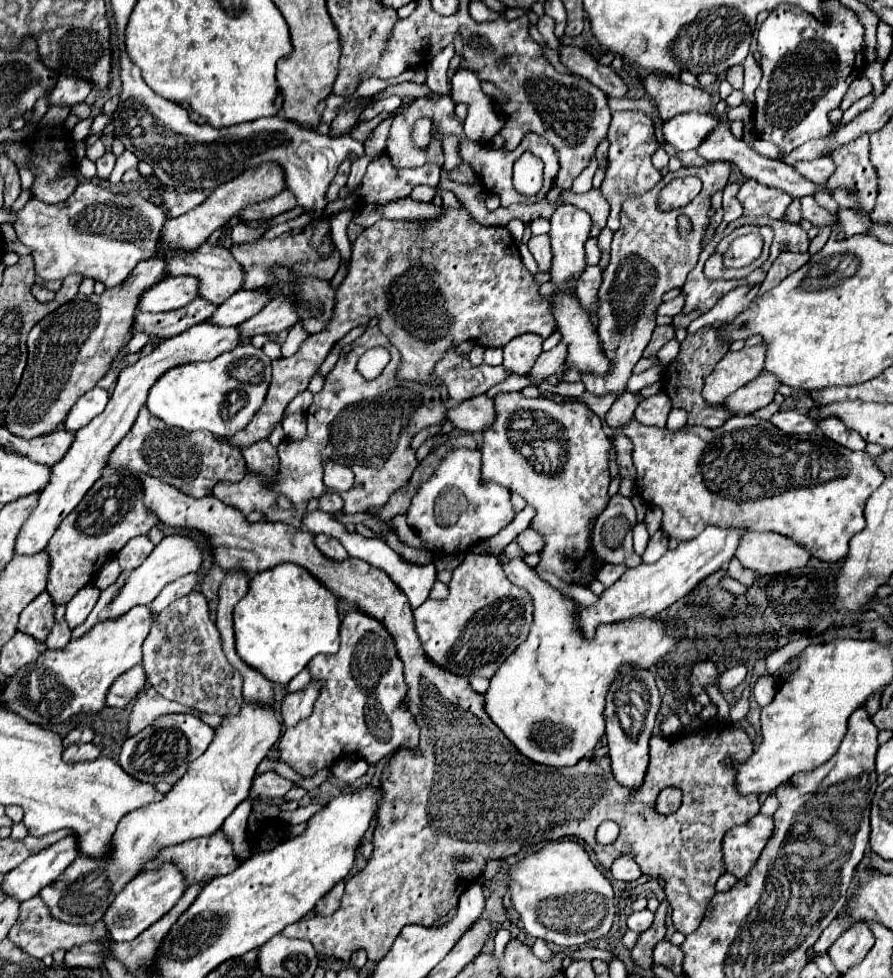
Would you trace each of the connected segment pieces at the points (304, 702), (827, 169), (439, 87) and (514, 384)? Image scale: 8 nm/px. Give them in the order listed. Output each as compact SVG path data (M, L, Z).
M310 682L300 692L286 694L286 698L282 702L282 722L284 722L286 728L290 728L296 722L300 722L302 718L308 718L310 716L312 706L314 706L316 698L320 696L322 686L324 686L322 682Z
M814 158L814 160L806 160L806 162L798 162L794 168L802 176L808 176L808 180L816 180L816 184L826 184L828 178L836 170L832 158Z
M449 44L440 52L426 67L427 82L429 89L440 95L450 95L451 83L447 79L447 71L450 60L454 56L454 47Z
M512 374L512 376L508 376L504 382L500 382L500 384L496 384L494 388L490 388L488 392L486 392L486 396L488 398L492 398L492 396L496 396L496 392L514 392L514 390L524 390L526 386L538 386L540 382L532 382L528 376L516 376L516 374Z

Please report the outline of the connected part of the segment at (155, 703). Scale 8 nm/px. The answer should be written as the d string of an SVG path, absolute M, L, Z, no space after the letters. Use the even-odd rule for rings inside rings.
M148 688L146 692L140 694L140 698L132 706L132 714L128 718L128 728L122 734L122 738L130 738L144 730L156 716L162 714L174 714L174 712L192 712L192 708L184 708L182 704L164 700L154 688Z

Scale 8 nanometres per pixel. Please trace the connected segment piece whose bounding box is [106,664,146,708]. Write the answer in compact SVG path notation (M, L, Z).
M140 664L136 668L130 668L128 672L124 672L124 676L118 676L118 680L108 690L106 706L124 708L142 690L144 682L146 682L144 668Z

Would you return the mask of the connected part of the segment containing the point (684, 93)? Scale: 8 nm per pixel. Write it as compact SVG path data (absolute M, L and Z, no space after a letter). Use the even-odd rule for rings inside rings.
M650 72L644 80L644 90L650 98L654 98L660 118L666 122L670 118L674 118L676 114L682 112L710 112L710 96L704 90L686 86L682 82L678 82L672 76L660 74L660 72Z

